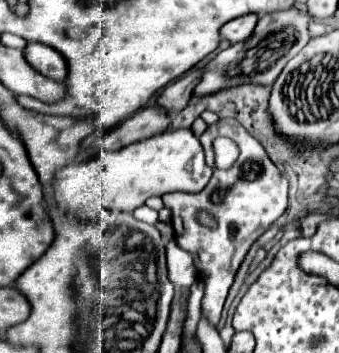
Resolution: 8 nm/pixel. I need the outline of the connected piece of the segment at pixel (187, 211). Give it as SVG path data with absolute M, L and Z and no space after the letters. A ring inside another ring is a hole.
M223 118L223 120L215 122L199 138L199 142L205 150L207 164L211 168L213 168L211 140L215 136L229 136L231 140L235 140L241 150L239 160L229 170L215 168L209 184L201 192L197 192L197 194L169 192L163 196L163 204L173 214L171 222L173 222L177 246L187 250L193 256L193 262L197 268L197 278L203 282L205 296L201 300L201 312L203 312L203 316L207 316L209 324L213 324L217 328L217 324L221 320L223 302L227 298L229 286L233 282L233 276L235 276L245 252L255 242L255 238L259 234L263 234L269 228L269 224L275 222L287 208L287 180L275 168L275 164L269 160L263 146L237 120L231 120L231 118ZM199 208L209 208L217 216L219 226L215 230L207 230L197 224L195 212Z

